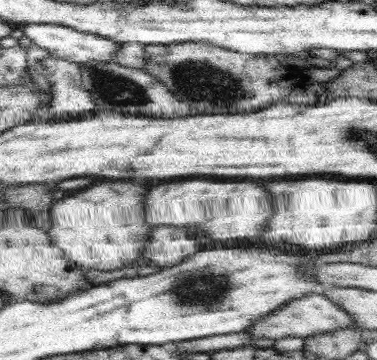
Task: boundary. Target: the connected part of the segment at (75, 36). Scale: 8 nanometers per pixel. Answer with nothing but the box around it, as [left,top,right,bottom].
[20,25,120,64]

